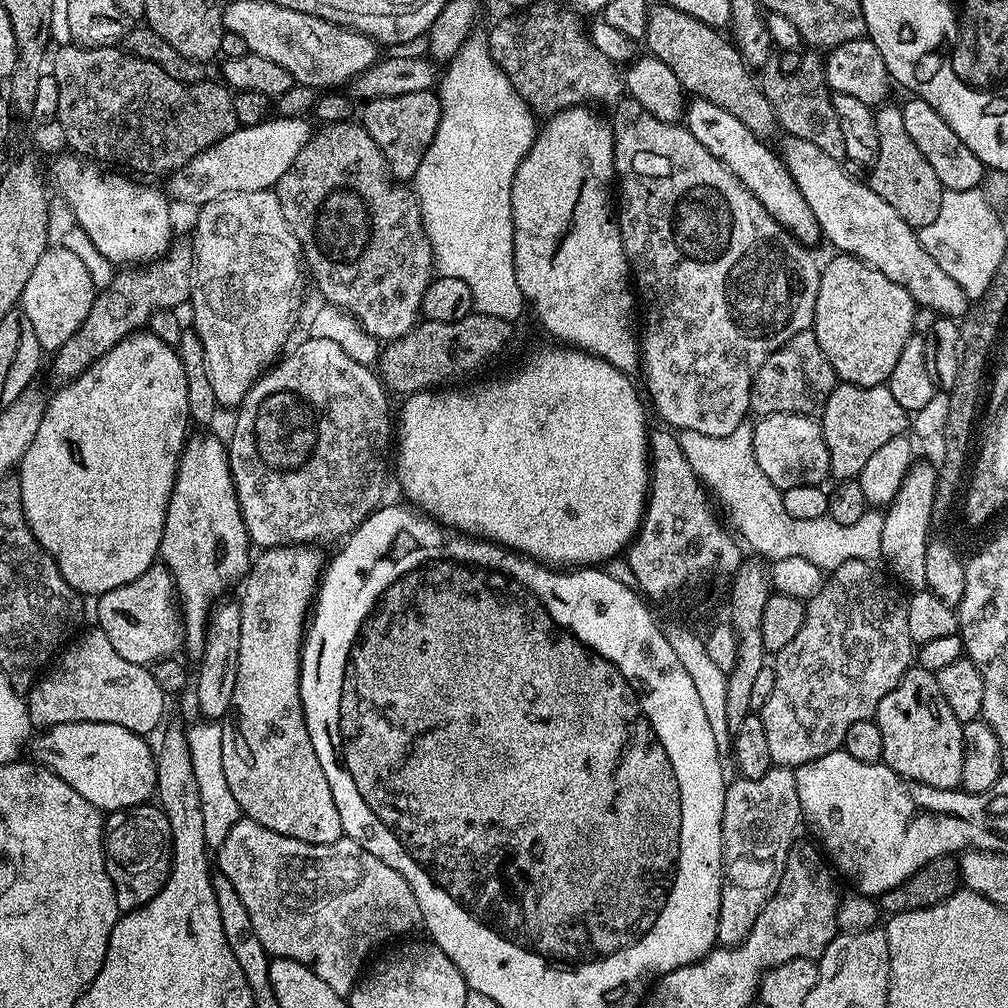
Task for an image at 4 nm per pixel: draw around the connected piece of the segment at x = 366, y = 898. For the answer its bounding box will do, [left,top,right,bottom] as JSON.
[214,818,422,998]

